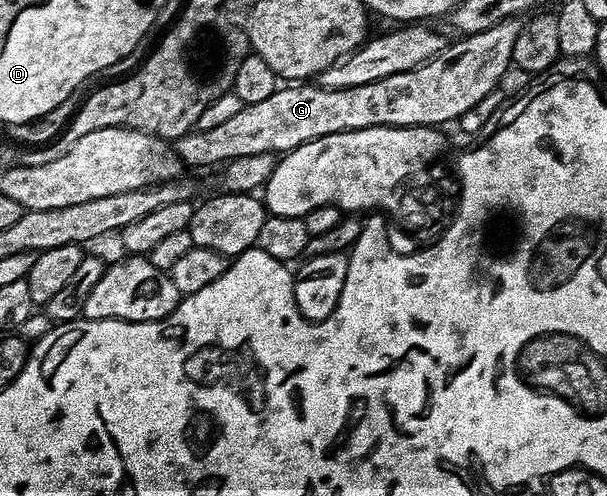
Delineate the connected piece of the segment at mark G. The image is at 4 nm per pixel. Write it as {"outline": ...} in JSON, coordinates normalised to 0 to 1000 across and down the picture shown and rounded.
{"outline":[[[857,32],[837,34],[802,63],[789,63],[761,73],[759,83],[735,89],[722,115],[712,115],[703,127],[677,143],[657,143],[657,151],[638,151],[638,159],[618,159],[618,167],[598,167],[593,175],[565,175],[563,179],[534,179],[527,167],[476,167],[460,175],[453,192],[433,200],[428,208],[399,212],[389,232],[361,248],[361,256],[346,260],[320,258],[316,264],[290,278],[288,298],[293,317],[306,335],[357,333],[381,321],[407,313],[446,308],[468,313],[489,300],[499,288],[512,288],[532,272],[552,272],[558,264],[591,264],[598,256],[684,256],[710,252],[733,256],[738,244],[758,246],[759,236],[783,208],[791,208],[809,183],[827,169],[832,145],[845,131],[845,97],[848,79],[855,79],[862,42]]]}

